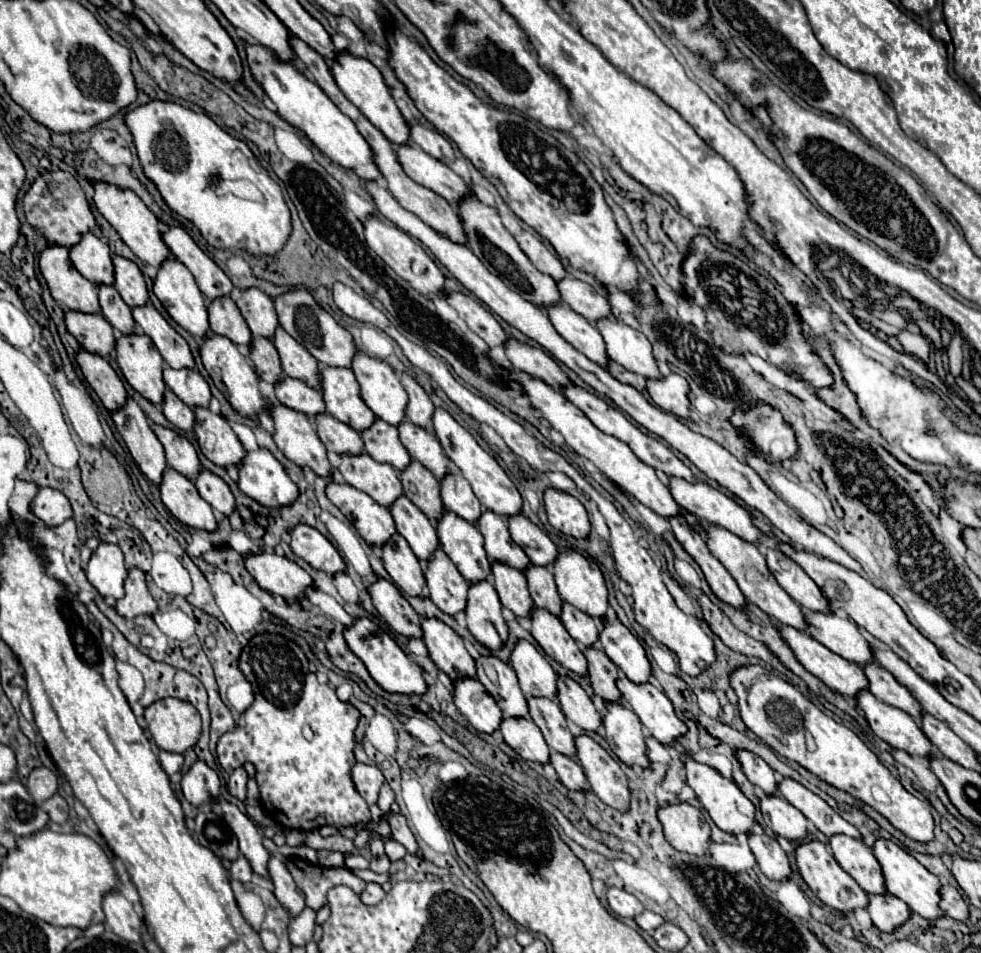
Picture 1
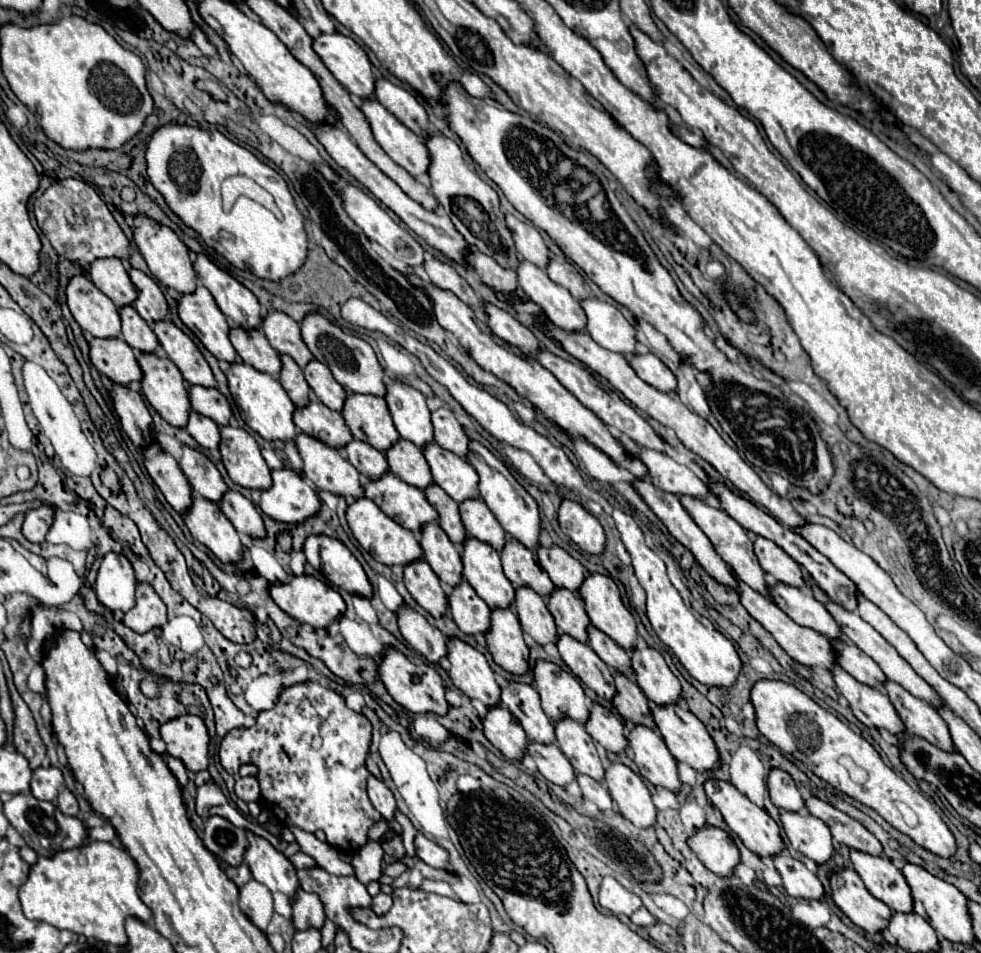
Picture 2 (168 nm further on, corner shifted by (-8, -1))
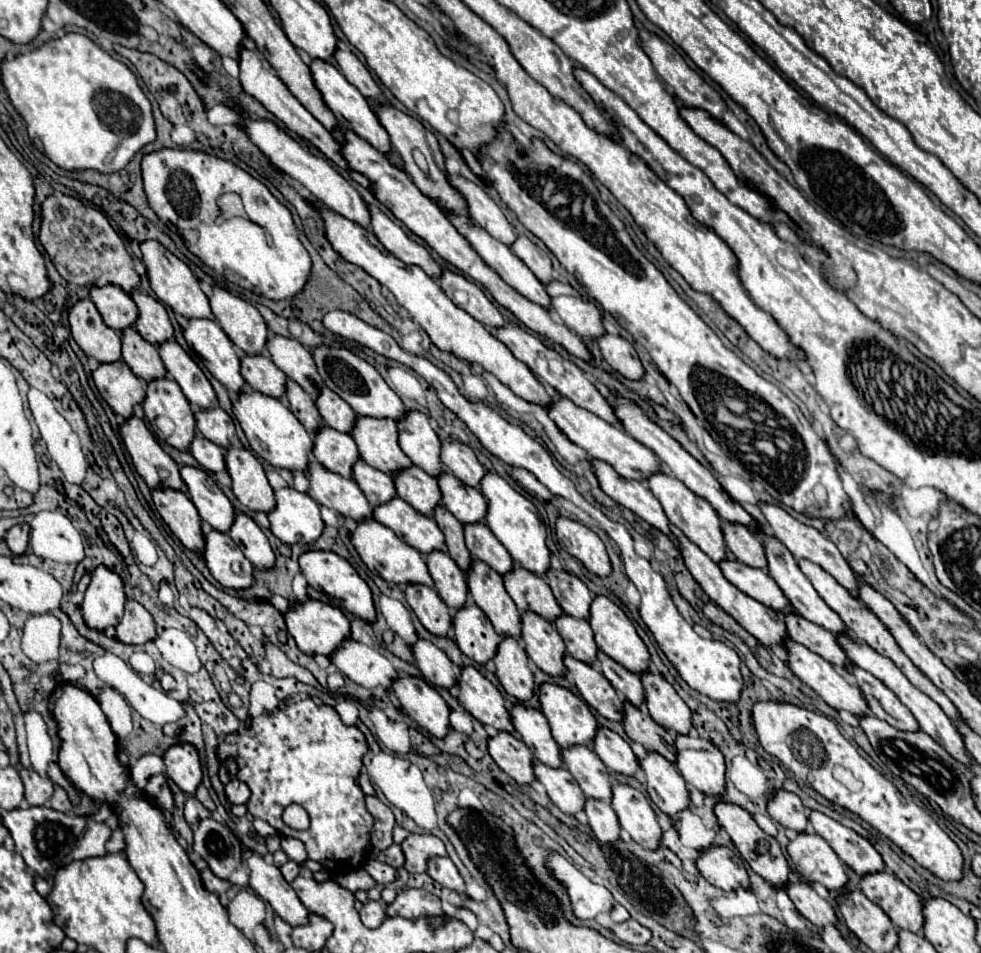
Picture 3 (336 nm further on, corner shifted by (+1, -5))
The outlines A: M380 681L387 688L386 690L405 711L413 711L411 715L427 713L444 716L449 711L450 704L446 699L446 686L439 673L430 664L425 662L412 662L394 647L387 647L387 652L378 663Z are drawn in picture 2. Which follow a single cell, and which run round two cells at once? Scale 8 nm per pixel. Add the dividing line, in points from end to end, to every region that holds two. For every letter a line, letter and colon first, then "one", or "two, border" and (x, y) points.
A: one

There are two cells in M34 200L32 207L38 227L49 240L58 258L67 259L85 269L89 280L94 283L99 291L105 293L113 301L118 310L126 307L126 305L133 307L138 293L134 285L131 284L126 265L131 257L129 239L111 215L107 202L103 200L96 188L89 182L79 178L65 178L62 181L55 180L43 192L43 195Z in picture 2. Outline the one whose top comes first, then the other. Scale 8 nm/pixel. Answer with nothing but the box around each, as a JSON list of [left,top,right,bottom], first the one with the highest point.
[[32,178,131,269],[86,257,138,309]]

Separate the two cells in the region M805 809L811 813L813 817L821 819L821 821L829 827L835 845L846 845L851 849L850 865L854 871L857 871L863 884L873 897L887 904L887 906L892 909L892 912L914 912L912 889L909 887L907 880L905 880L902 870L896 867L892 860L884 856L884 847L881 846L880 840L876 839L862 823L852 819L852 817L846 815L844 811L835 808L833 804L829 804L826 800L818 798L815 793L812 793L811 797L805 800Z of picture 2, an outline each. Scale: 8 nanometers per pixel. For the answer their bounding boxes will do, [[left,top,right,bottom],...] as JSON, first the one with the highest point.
[[805,793,884,857],[850,850,914,912]]

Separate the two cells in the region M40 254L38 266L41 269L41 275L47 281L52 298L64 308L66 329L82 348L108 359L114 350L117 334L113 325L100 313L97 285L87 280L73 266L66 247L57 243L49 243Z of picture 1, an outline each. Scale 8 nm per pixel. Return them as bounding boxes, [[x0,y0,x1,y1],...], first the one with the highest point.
[[39,243,100,312],[64,309,117,359]]

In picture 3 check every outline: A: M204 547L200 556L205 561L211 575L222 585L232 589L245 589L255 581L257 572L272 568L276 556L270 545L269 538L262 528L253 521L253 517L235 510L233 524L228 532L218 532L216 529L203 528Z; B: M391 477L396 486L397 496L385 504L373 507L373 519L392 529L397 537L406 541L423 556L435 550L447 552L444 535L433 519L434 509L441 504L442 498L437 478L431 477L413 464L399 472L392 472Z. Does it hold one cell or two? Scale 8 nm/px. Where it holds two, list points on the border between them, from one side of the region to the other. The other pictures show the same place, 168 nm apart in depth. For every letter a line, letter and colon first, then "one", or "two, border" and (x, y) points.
A: two, border (227, 532), (231, 540), (250, 561), (256, 572)
B: two, border (397, 496), (409, 502), (420, 512), (432, 517)

